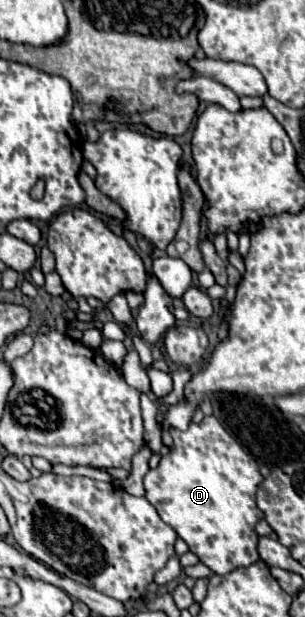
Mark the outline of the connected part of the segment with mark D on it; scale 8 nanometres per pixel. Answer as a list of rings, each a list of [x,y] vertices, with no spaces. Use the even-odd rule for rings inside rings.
[[[216,417],[190,423],[186,431],[172,429],[174,451],[164,455],[156,469],[144,477],[146,499],[154,505],[166,525],[186,541],[214,573],[224,575],[248,567],[260,559],[254,525],[264,517],[256,507],[256,489],[262,481],[258,463],[238,445]]]

